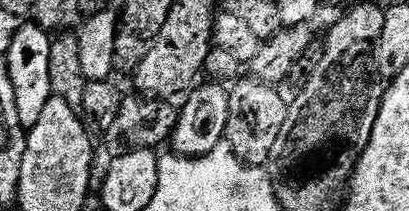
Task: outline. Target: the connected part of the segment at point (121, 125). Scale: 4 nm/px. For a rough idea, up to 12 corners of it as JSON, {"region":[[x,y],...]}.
{"region":[[124,98],[94,144],[91,186],[117,157],[172,138],[180,108]]}

